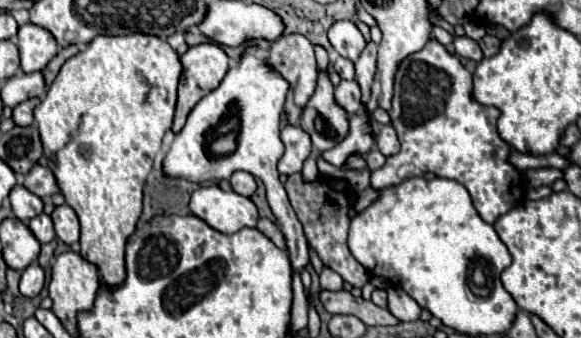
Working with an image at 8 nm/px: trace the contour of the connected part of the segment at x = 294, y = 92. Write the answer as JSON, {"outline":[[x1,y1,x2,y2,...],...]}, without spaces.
{"outline":[[287,34,279,40,275,40,267,52,267,64,289,82,289,92,287,92,287,100,285,100,285,116,289,124,297,124,303,106,307,104,307,100,311,98,311,94,315,92,317,86,317,66,315,66,315,52,313,52,313,44,301,36,301,34]]}

